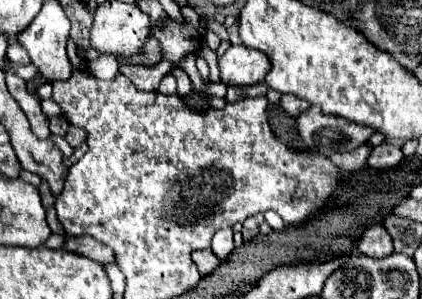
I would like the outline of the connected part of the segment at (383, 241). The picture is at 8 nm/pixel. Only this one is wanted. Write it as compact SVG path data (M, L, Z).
M383 224L369 226L361 236L361 240L357 242L357 248L361 254L367 254L371 258L385 258L393 254L393 242Z

